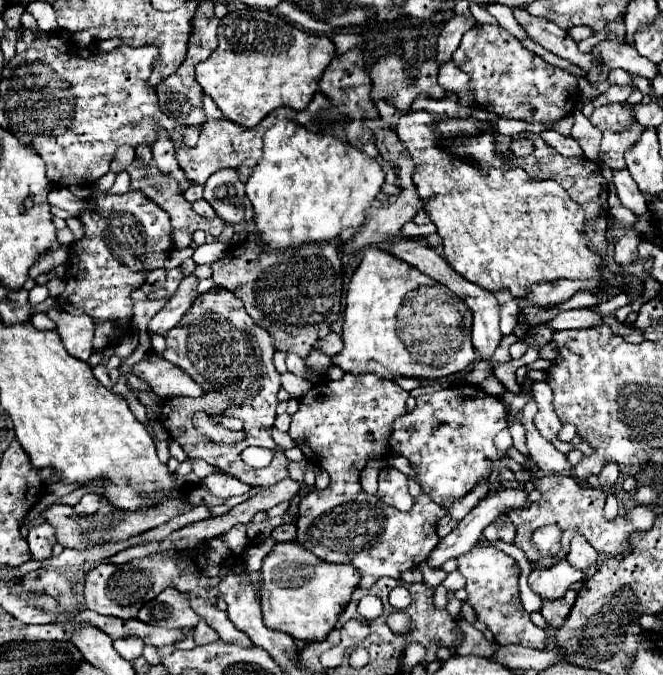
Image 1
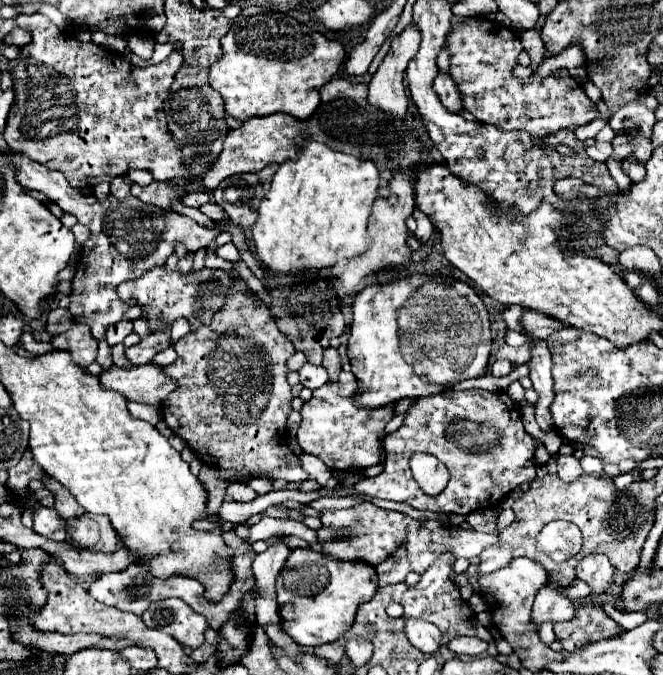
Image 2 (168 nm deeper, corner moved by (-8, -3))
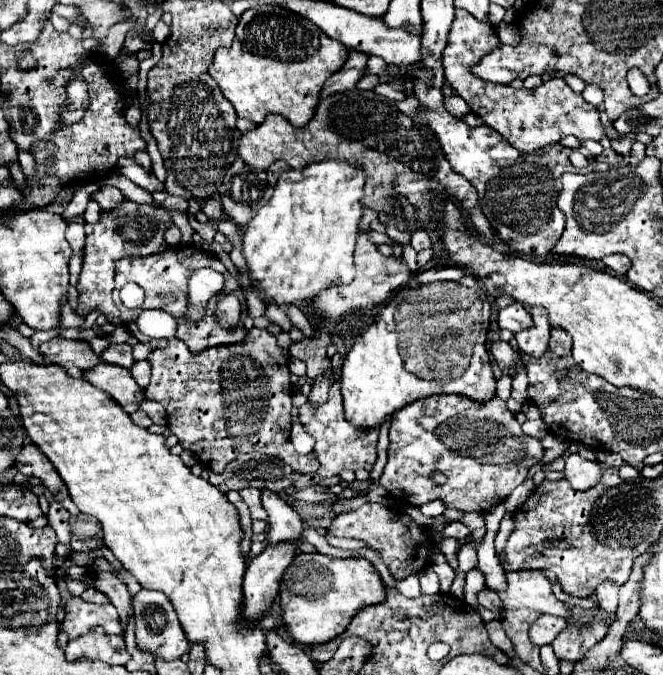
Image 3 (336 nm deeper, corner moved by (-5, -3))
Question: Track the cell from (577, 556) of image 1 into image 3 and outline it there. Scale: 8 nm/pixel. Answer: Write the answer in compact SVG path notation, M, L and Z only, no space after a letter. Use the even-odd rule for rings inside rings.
M602 582L594 590L594 598L598 600L600 608L606 612L614 612L618 606L618 584L616 582Z

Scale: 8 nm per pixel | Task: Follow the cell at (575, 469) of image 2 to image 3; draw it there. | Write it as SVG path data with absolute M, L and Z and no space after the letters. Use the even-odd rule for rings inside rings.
M580 454L566 456L566 468L564 468L564 480L574 490L588 490L592 488L602 476L602 466L598 462L584 460Z

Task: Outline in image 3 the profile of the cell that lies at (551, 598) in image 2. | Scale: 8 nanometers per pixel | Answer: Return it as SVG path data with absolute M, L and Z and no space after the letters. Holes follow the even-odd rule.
M542 614L532 626L530 626L530 640L538 646L544 644L552 644L552 640L556 638L556 634L560 630L564 630L566 626L566 618L560 616L550 616L550 614Z

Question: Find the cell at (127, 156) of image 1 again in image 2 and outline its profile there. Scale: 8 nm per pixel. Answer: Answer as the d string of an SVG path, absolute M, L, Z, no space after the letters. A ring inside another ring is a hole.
M115 178L113 182L111 182L111 196L115 196L115 198L125 198L125 196L129 196L131 194L131 186L123 180L123 178Z

